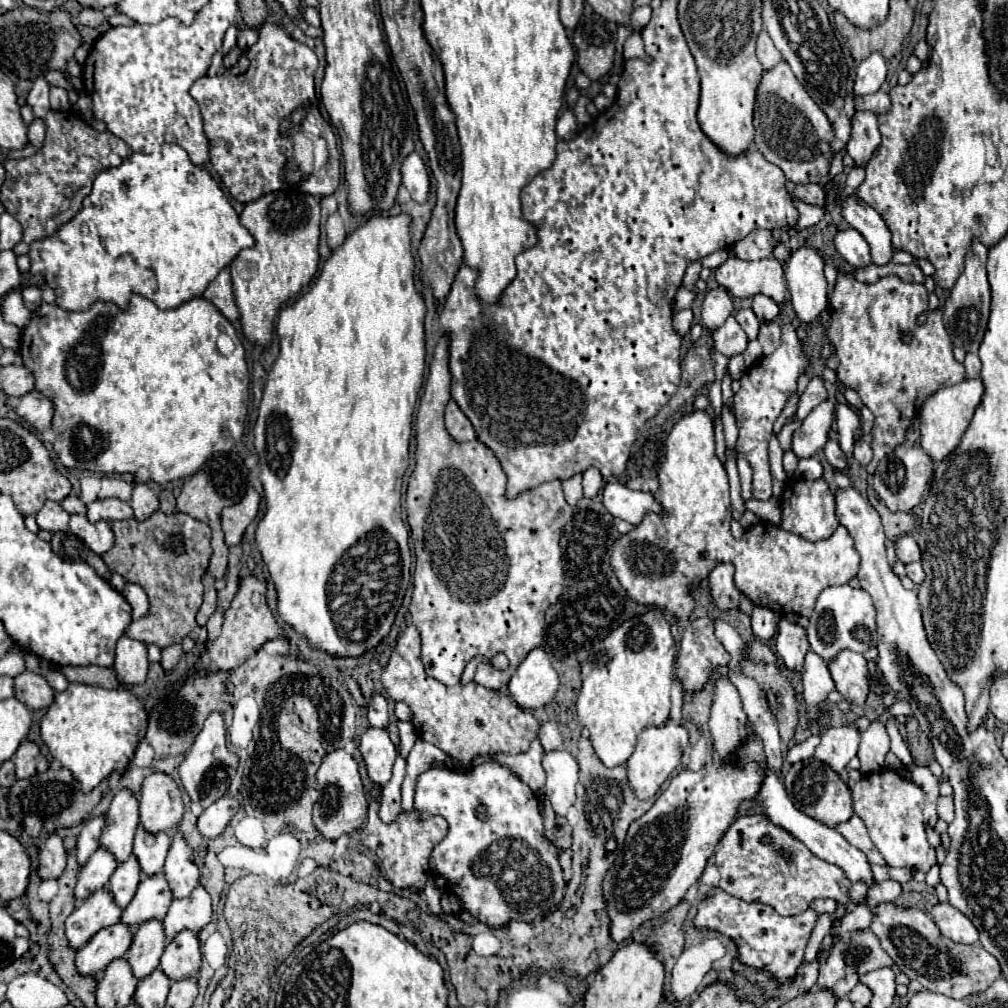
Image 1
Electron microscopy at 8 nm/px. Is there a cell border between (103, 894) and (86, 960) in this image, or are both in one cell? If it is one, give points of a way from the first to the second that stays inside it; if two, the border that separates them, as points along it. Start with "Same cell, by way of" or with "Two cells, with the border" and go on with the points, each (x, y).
Two cells, with the border (76, 950), (84, 947), (97, 931), (110, 927), (121, 920)

